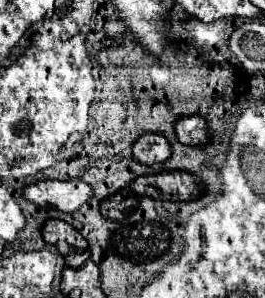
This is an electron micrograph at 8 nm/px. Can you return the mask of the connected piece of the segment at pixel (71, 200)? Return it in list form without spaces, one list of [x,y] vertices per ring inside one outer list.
[[[42,180],[26,186],[22,192],[28,202],[60,212],[74,212],[92,196],[92,188],[82,180]]]

